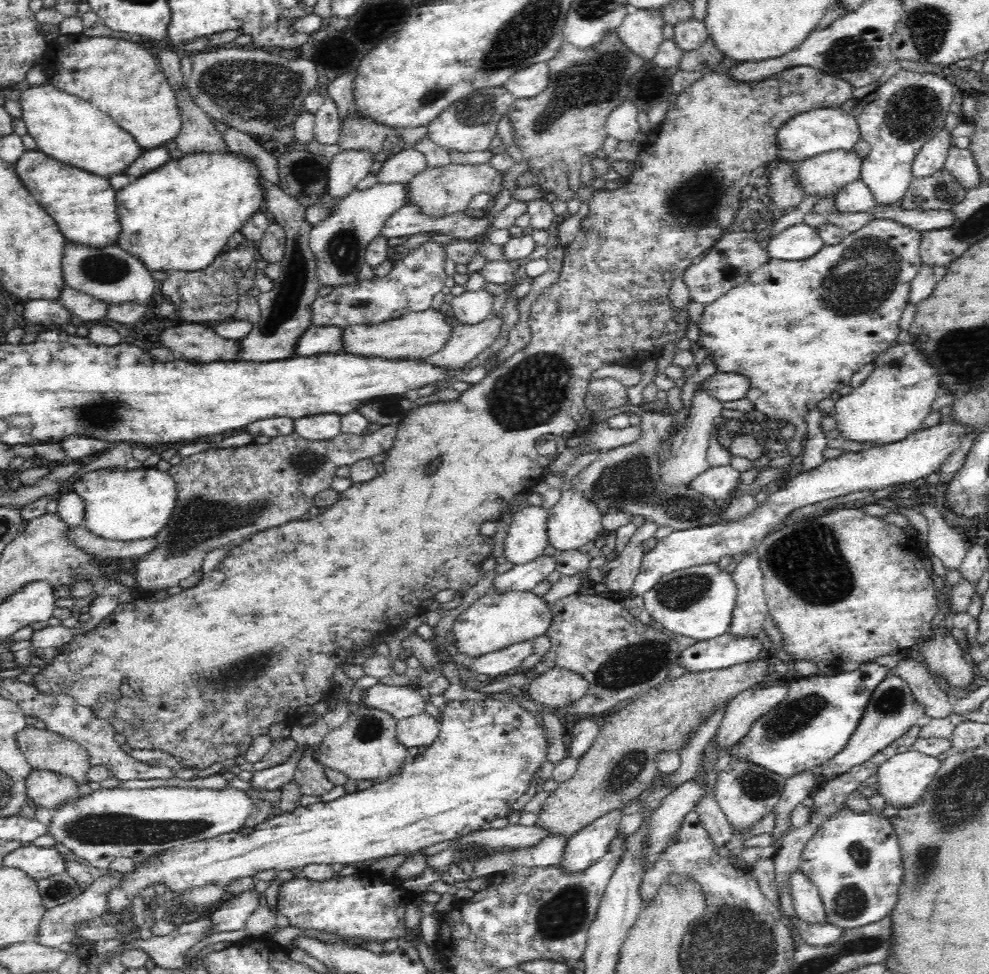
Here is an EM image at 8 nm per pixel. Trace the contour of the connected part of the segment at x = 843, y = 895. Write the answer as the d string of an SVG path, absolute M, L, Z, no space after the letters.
M850 807L840 808L818 823L816 832L805 841L800 851L797 868L817 886L824 909L823 922L844 931L874 924L891 915L906 878L903 852L892 821L881 814L857 813Z

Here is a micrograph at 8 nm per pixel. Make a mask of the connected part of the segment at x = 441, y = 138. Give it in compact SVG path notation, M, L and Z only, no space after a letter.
M504 86L477 88L463 99L450 104L435 120L428 123L428 137L448 152L486 151L498 132L500 116L511 108L514 101L516 98Z

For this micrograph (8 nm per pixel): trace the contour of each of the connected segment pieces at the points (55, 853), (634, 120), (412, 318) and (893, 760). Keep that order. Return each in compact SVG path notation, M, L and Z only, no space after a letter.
M52 844L52 846L18 846L4 858L4 863L10 867L20 868L38 880L68 868L68 859Z
M624 102L618 106L607 118L605 130L607 137L624 143L632 143L639 130L638 114L640 108L634 102Z
M428 307L426 310L409 312L386 322L357 324L346 327L344 340L347 352L361 356L380 357L419 357L428 359L432 354L442 351L454 334L454 324L440 309Z
M911 748L906 752L892 755L880 765L876 772L878 776L876 792L885 798L886 805L890 804L890 806L897 809L912 806L935 780L940 765L941 761L938 758L928 756Z

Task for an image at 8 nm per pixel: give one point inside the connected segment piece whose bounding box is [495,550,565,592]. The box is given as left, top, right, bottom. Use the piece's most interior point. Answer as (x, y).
(526, 576)

